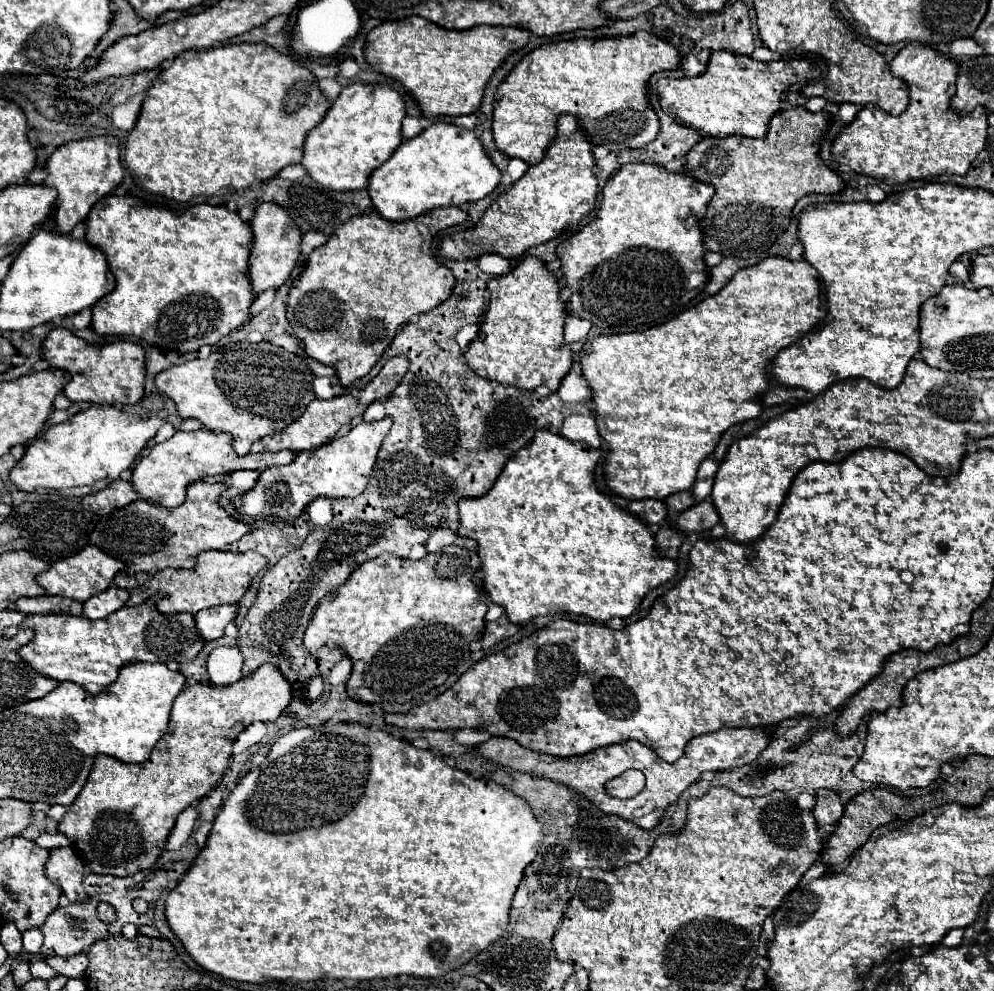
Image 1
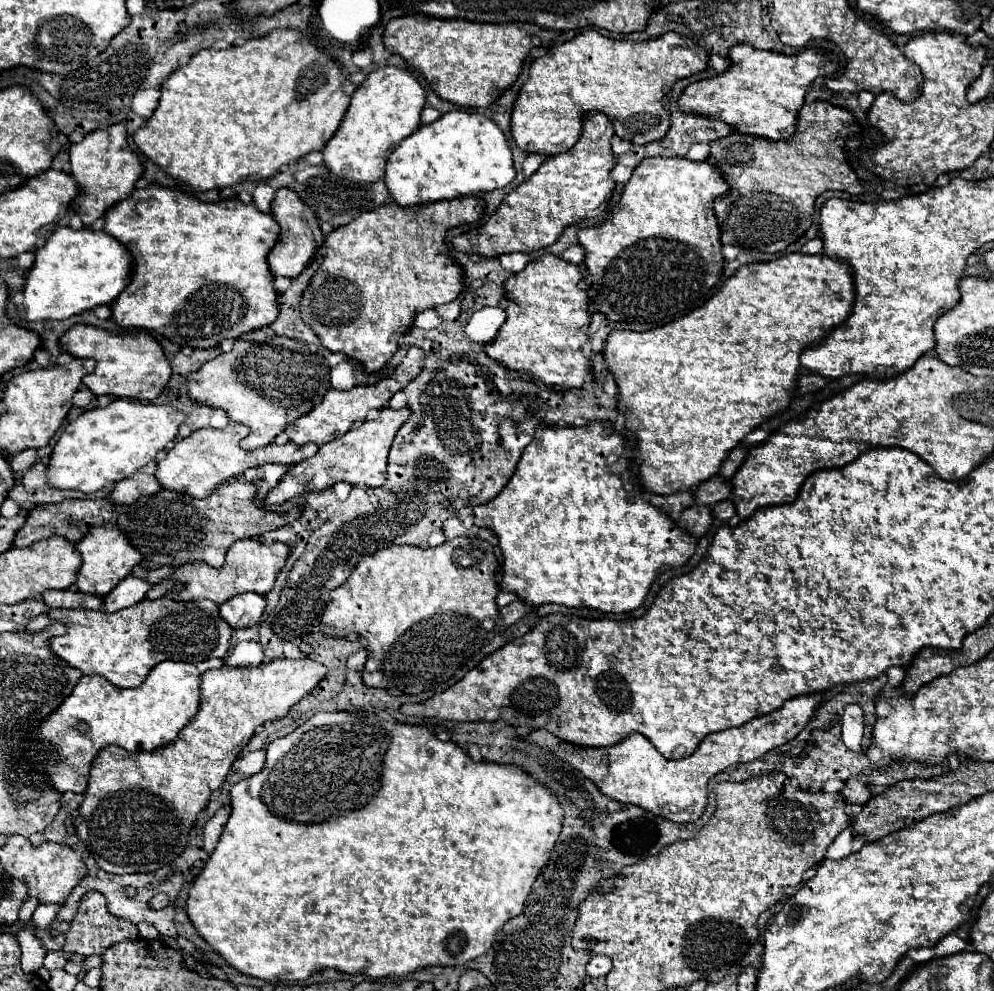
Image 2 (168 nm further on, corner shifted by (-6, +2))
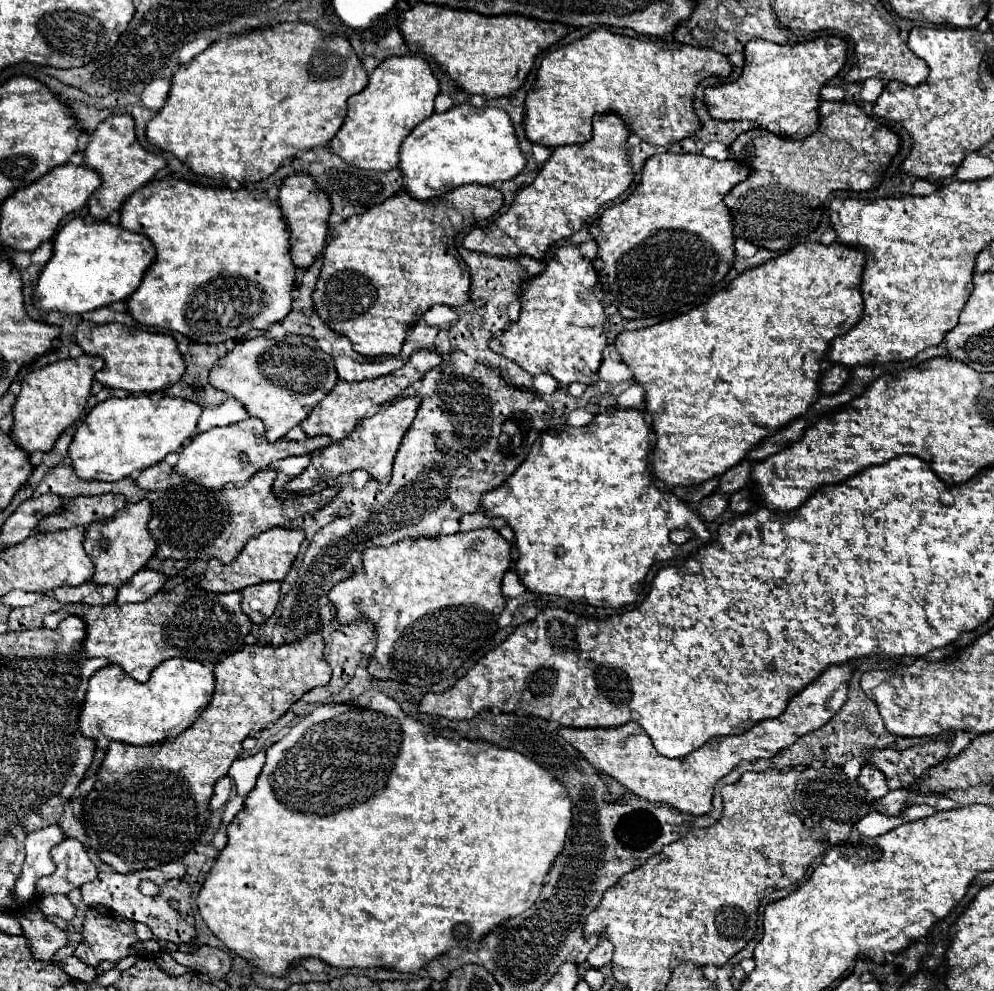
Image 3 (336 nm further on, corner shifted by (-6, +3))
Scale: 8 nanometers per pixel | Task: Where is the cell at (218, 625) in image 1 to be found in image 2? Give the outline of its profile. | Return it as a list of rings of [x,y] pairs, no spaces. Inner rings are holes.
[[[243,592],[225,604],[221,604],[221,618],[235,630],[255,626],[265,612],[265,596],[255,592]]]

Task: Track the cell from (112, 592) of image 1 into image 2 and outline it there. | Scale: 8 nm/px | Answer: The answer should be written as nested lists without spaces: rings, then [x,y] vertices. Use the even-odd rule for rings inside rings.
[[[127,576],[125,580],[121,580],[115,590],[111,590],[107,596],[105,596],[105,610],[107,612],[117,612],[117,610],[123,610],[123,608],[129,608],[137,602],[141,602],[147,592],[151,590],[151,584],[147,580],[141,580],[141,578],[135,578],[135,576]]]

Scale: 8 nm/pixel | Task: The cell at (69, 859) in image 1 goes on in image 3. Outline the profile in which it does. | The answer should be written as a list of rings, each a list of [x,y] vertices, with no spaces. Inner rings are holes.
[[[91,905],[87,909],[85,925],[91,931],[91,943],[81,941],[75,945],[75,955],[96,968],[103,961],[123,959],[129,949],[139,943],[135,933],[135,921],[119,917],[105,905]]]

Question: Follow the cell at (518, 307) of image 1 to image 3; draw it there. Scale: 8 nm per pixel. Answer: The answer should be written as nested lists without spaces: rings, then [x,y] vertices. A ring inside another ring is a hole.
[[[575,245],[561,247],[543,273],[525,281],[519,297],[521,315],[503,335],[491,341],[491,351],[505,355],[531,375],[547,373],[561,385],[571,385],[573,381],[593,385],[597,381],[603,349],[607,347],[603,327],[607,317],[603,313],[601,295],[591,261],[581,257]]]

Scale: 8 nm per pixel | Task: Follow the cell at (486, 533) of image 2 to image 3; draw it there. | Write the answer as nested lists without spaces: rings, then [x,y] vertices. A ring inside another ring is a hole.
[[[483,511],[463,515],[459,519],[459,531],[473,531],[473,529],[485,529],[485,527],[491,527],[491,529],[499,531],[503,525],[505,525],[503,519],[489,519],[489,517],[483,515]]]

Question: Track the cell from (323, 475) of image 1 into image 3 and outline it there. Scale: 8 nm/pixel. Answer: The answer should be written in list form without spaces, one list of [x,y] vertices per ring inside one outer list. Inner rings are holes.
[[[405,397],[405,399],[393,399],[391,403],[387,403],[379,413],[363,419],[351,435],[347,435],[343,441],[339,443],[331,443],[325,449],[319,449],[319,453],[311,455],[311,463],[303,469],[301,475],[293,477],[287,485],[285,491],[291,493],[299,493],[305,489],[311,489],[313,485],[327,481],[327,479],[335,479],[339,475],[351,473],[355,469],[363,469],[367,471],[373,479],[377,479],[379,483],[387,485],[391,481],[391,465],[393,465],[393,457],[401,445],[403,433],[409,429],[409,425],[415,419],[419,407],[419,397]]]

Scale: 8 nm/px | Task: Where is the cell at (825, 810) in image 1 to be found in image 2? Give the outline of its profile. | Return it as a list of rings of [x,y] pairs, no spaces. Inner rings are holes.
[[[849,778],[841,792],[849,804],[865,804],[873,796],[869,786],[871,782],[867,782],[865,778]]]

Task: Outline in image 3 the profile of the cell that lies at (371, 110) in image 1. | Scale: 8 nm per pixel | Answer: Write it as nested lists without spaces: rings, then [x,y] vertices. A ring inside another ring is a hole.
[[[419,55],[385,59],[371,75],[367,87],[349,97],[349,113],[339,133],[329,141],[329,149],[345,163],[359,169],[391,171],[397,167],[403,139],[429,115],[439,93],[439,83],[427,61]]]

